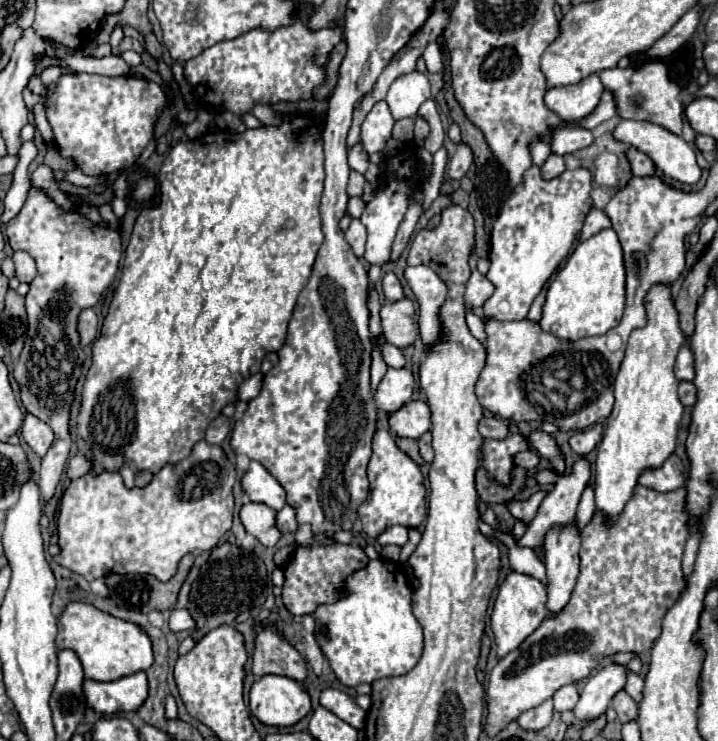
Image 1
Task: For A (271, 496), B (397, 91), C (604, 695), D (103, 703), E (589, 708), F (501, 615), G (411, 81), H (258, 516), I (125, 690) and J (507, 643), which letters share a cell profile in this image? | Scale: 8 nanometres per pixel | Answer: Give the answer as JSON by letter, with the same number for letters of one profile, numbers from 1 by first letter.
{"A":1,"B":2,"C":3,"D":4,"E":3,"F":5,"G":2,"H":6,"I":4,"J":5}

